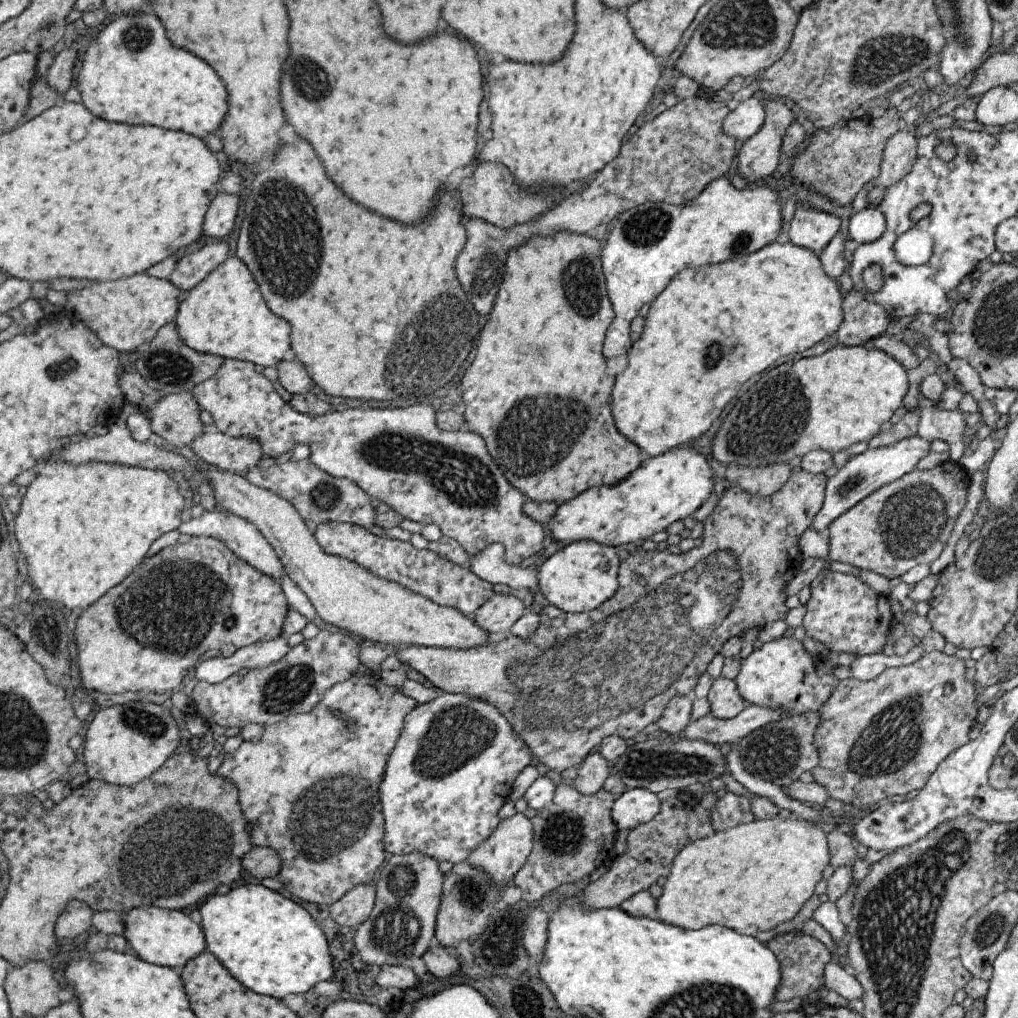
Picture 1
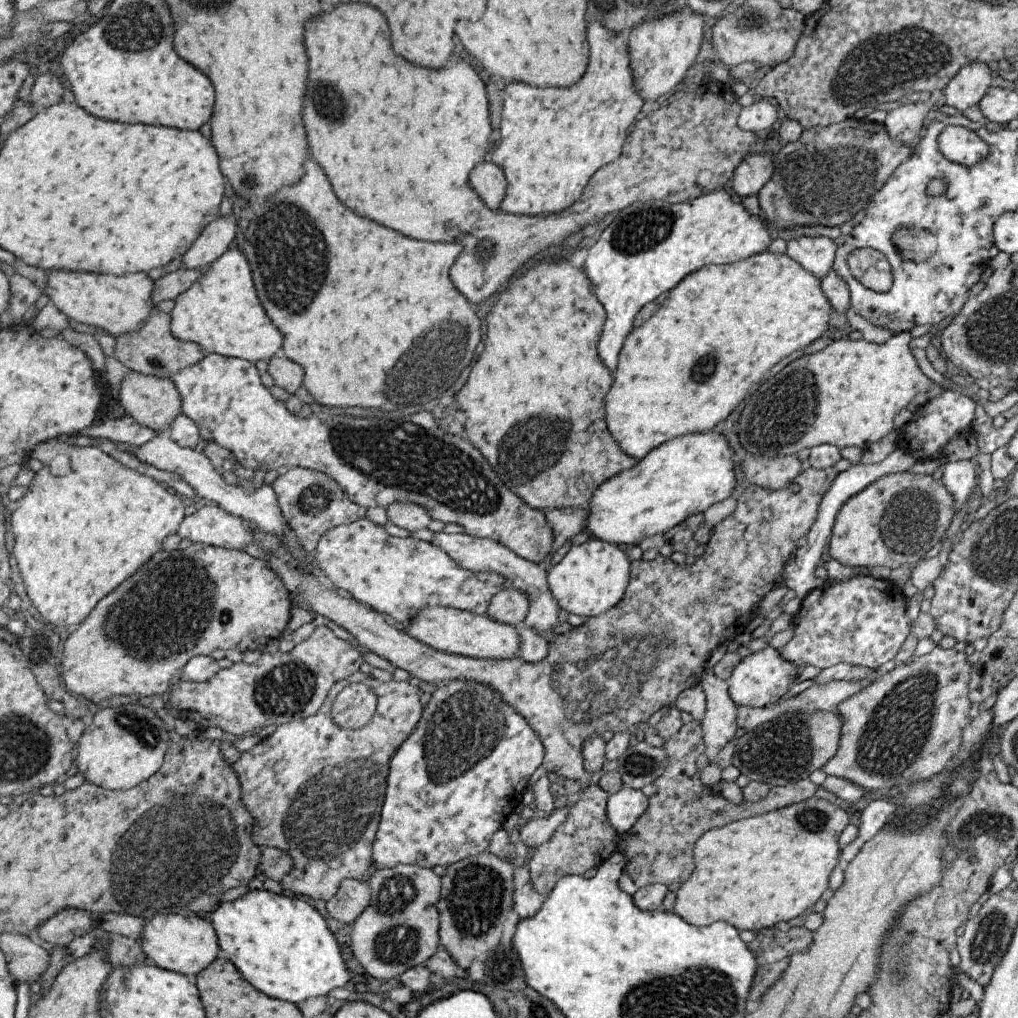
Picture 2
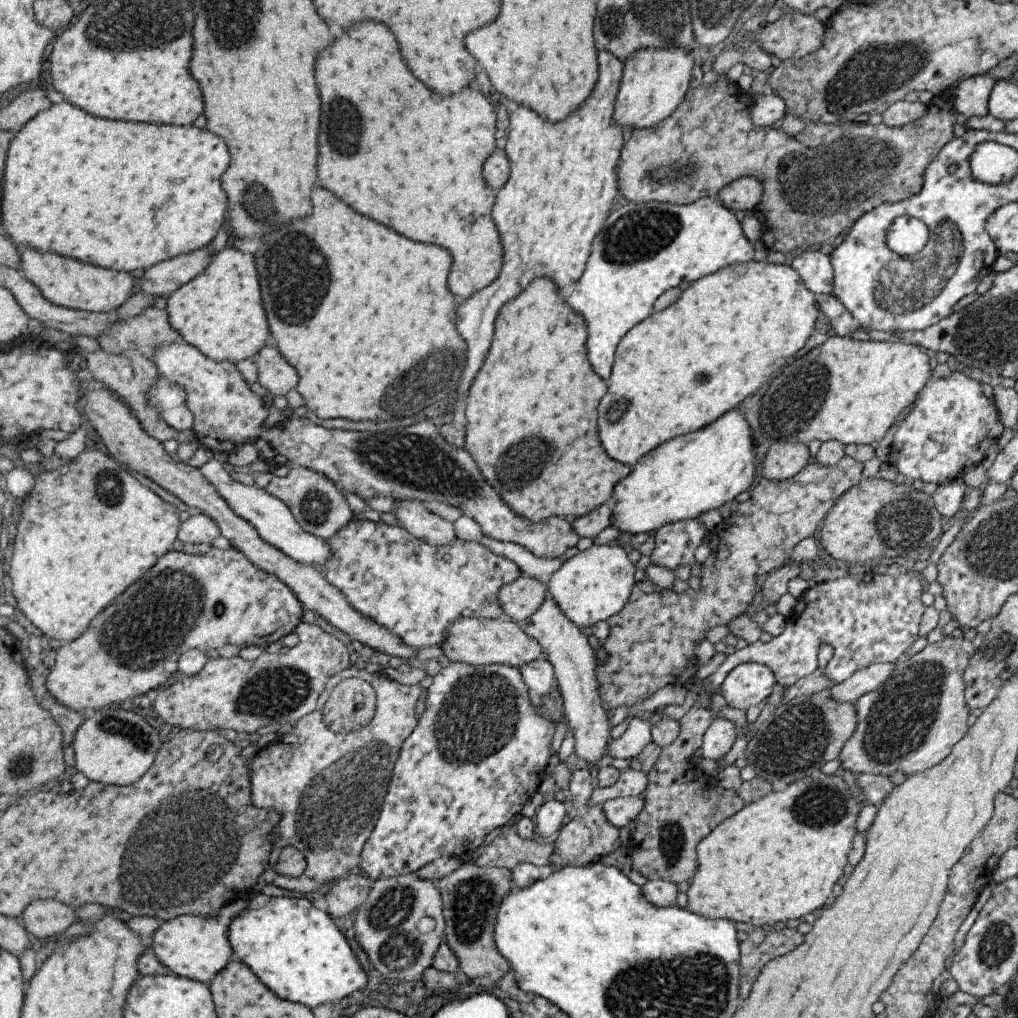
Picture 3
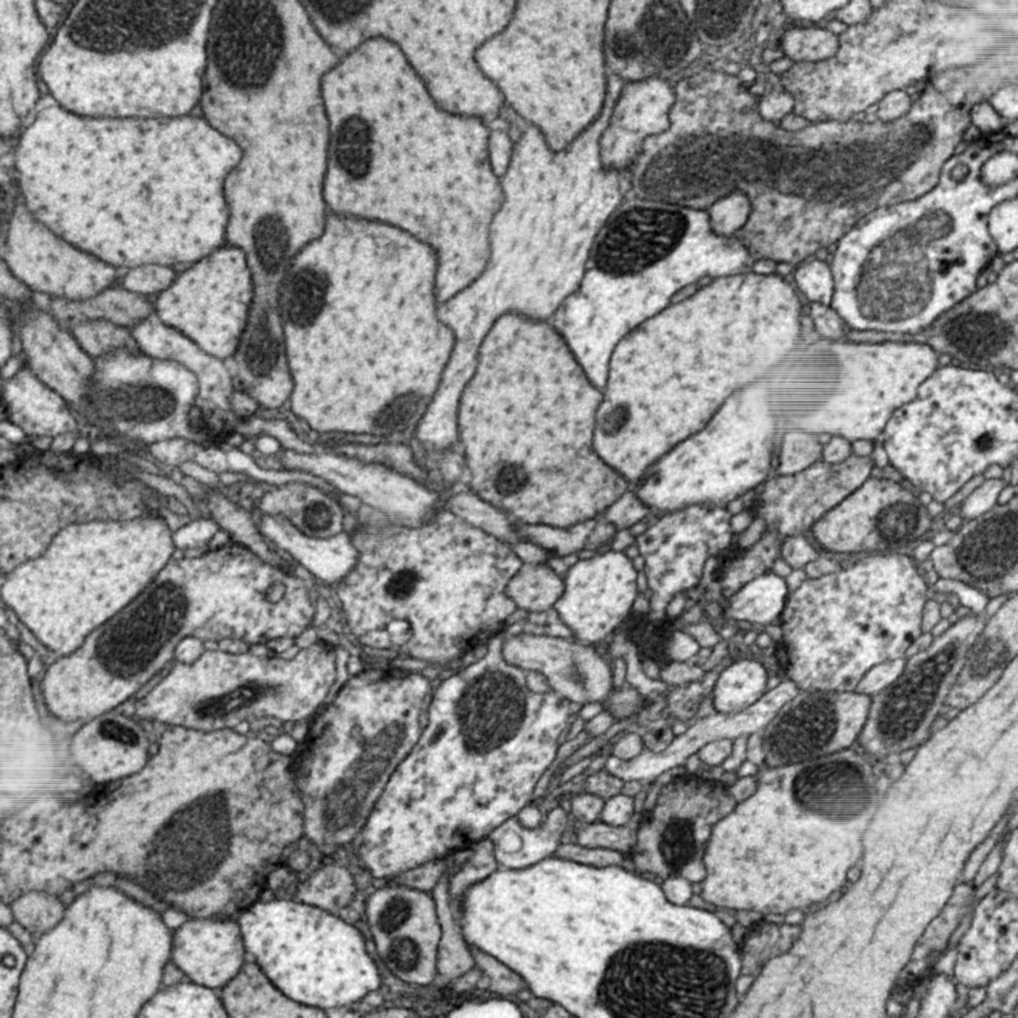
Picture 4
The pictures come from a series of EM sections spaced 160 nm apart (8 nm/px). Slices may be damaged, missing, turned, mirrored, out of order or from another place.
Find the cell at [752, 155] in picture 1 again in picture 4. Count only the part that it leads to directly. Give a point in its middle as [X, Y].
[731, 212]

